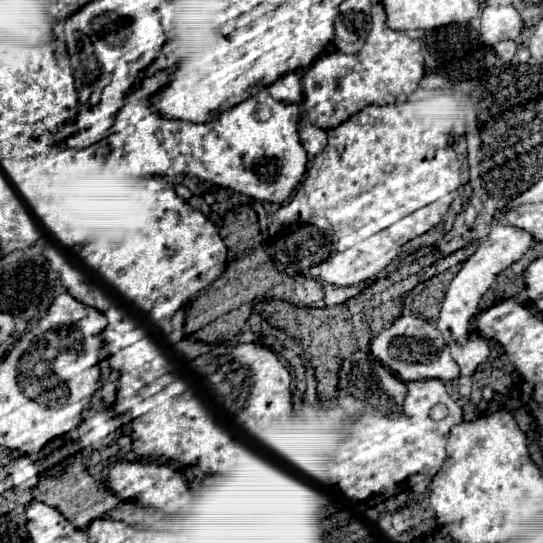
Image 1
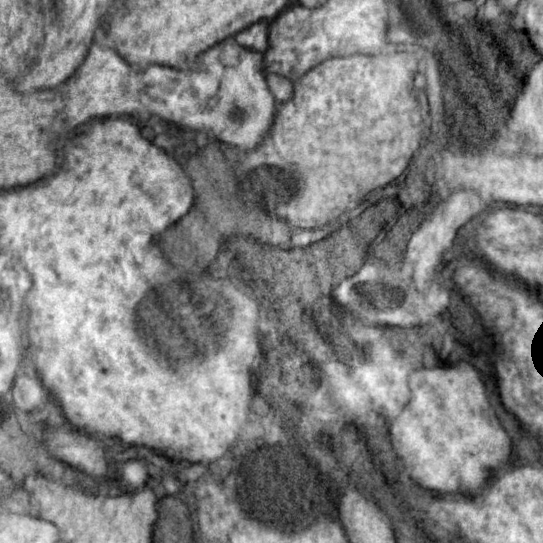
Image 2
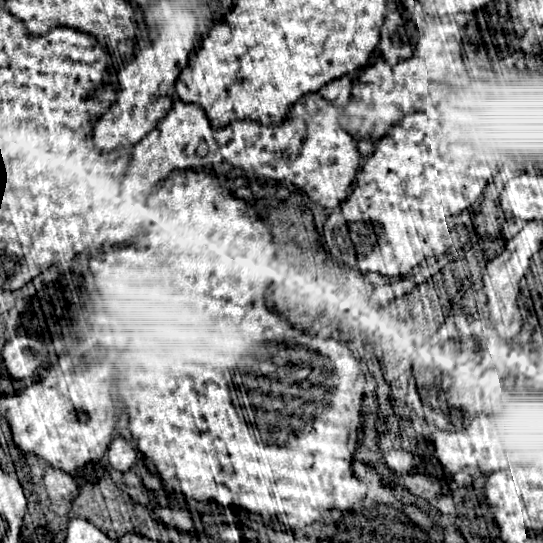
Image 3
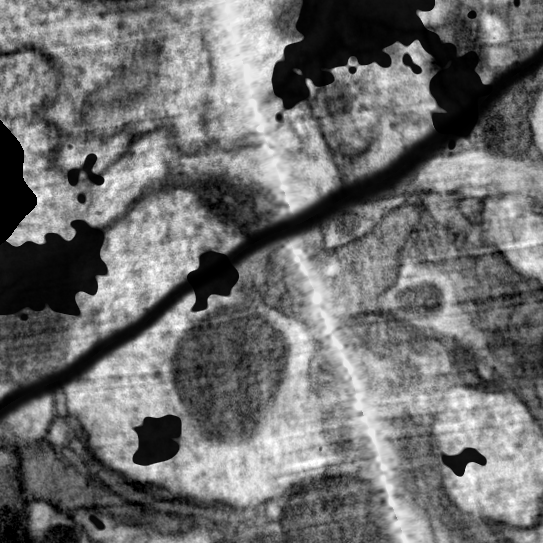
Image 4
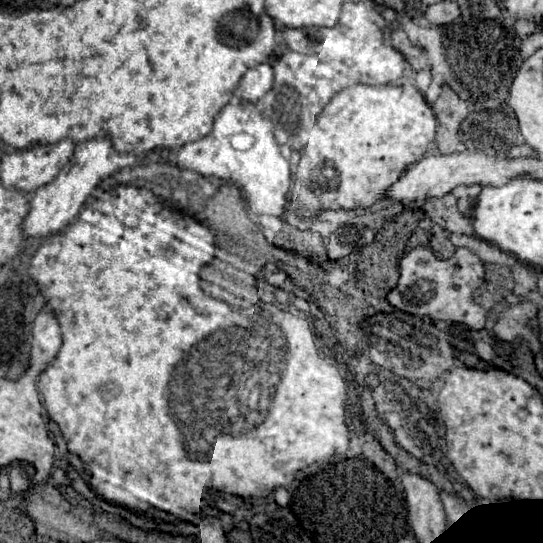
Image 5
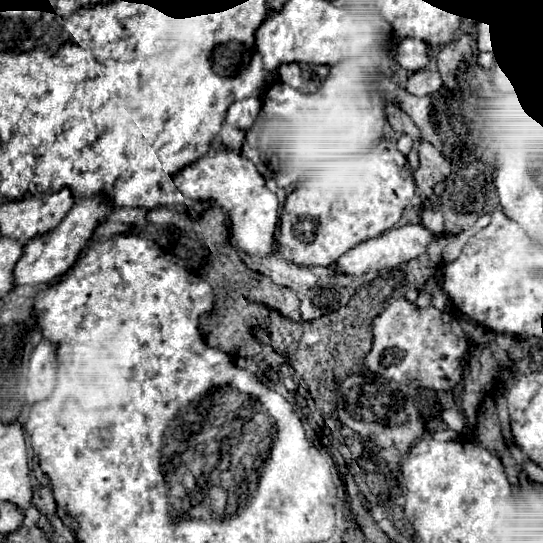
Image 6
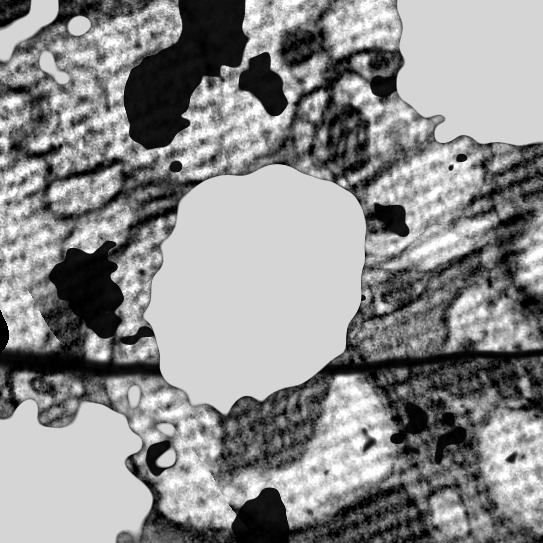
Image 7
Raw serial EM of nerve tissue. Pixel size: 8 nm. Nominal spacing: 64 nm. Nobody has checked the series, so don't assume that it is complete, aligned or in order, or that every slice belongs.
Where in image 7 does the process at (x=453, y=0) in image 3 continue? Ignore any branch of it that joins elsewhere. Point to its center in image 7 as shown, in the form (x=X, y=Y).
(x=377, y=15)

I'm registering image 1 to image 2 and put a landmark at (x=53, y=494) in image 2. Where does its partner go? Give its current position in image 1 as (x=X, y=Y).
(x=121, y=533)

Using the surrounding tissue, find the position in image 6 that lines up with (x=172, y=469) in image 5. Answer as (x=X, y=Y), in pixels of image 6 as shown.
(x=157, y=521)

